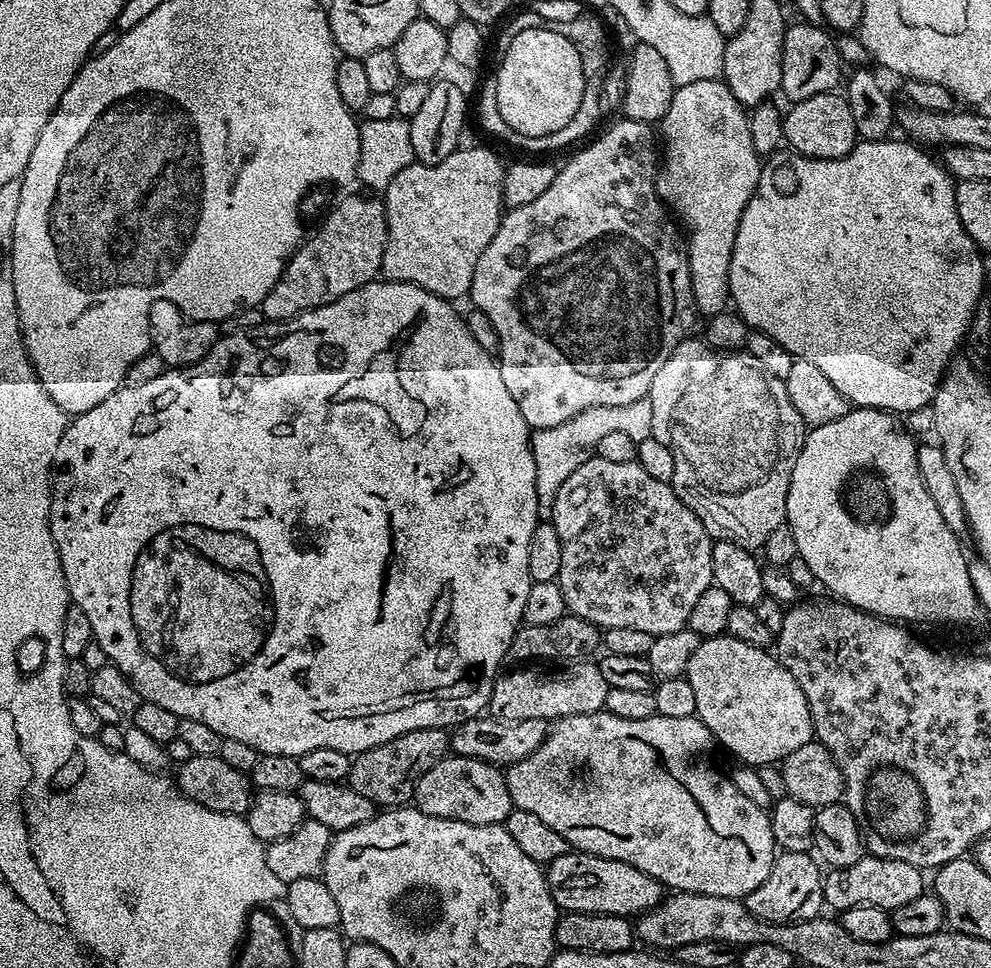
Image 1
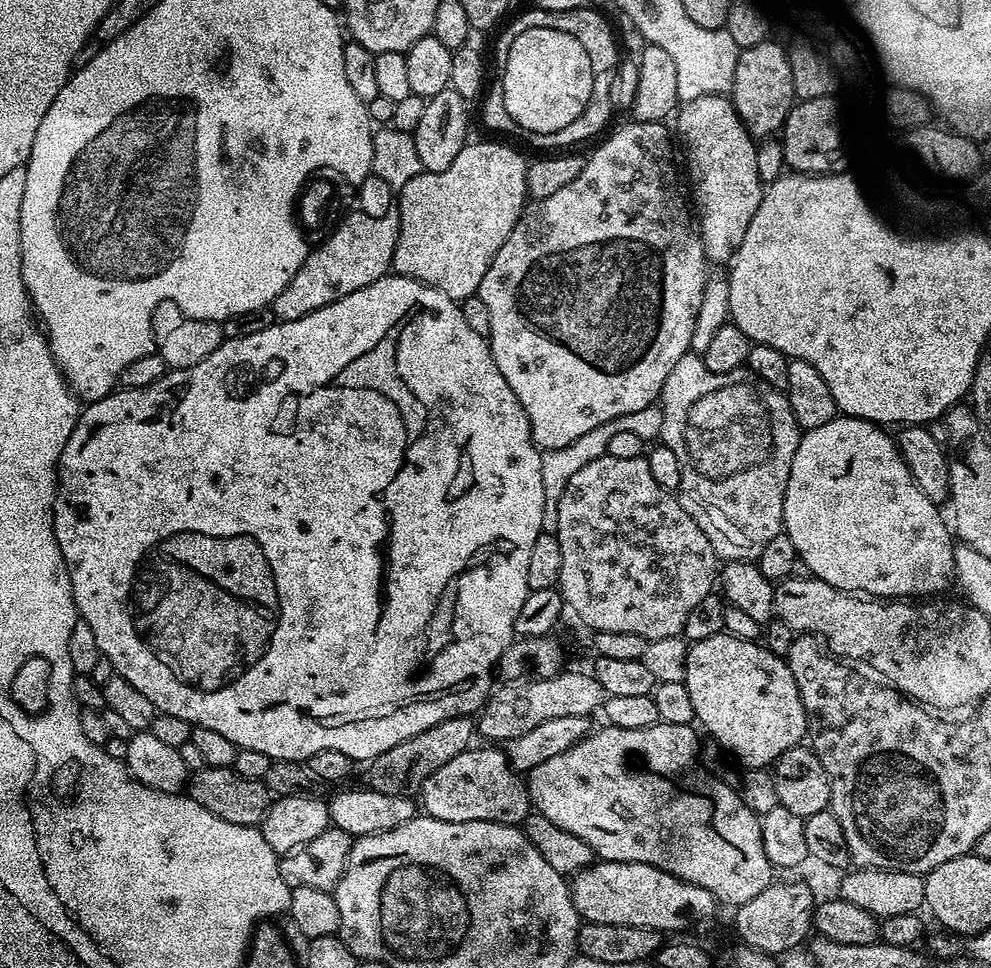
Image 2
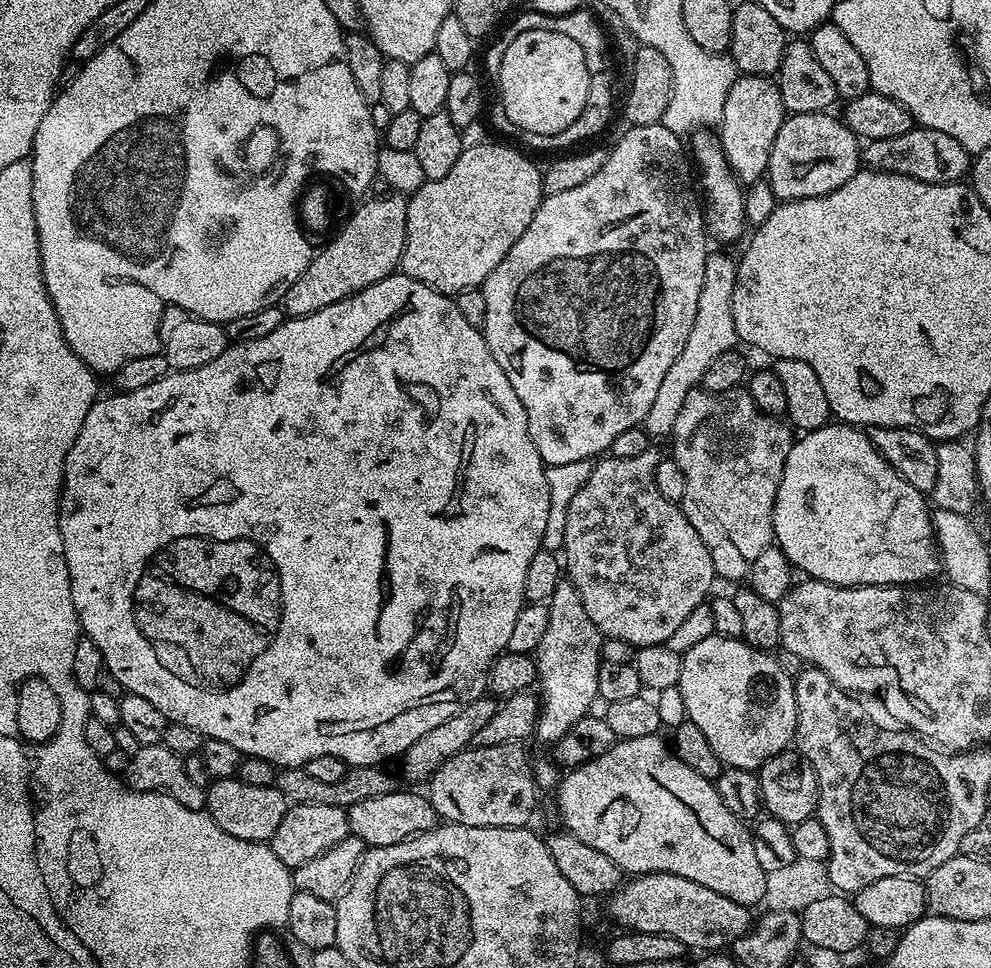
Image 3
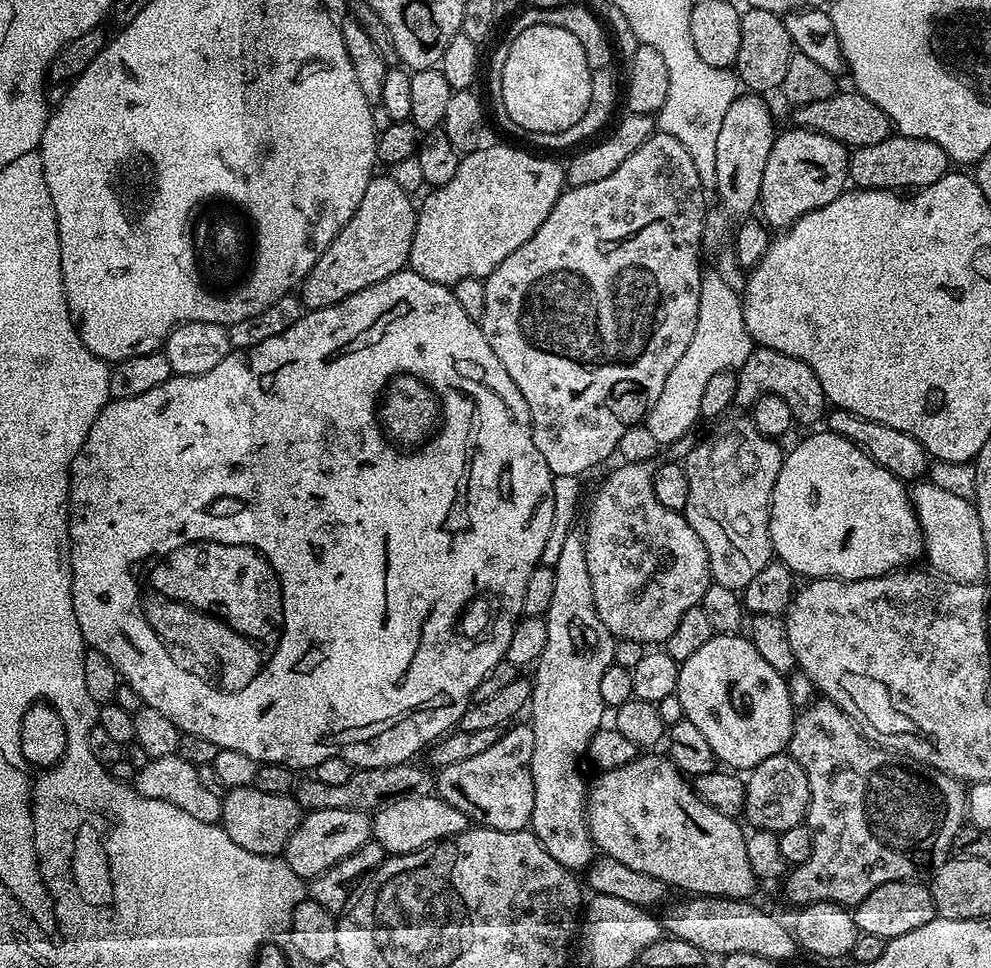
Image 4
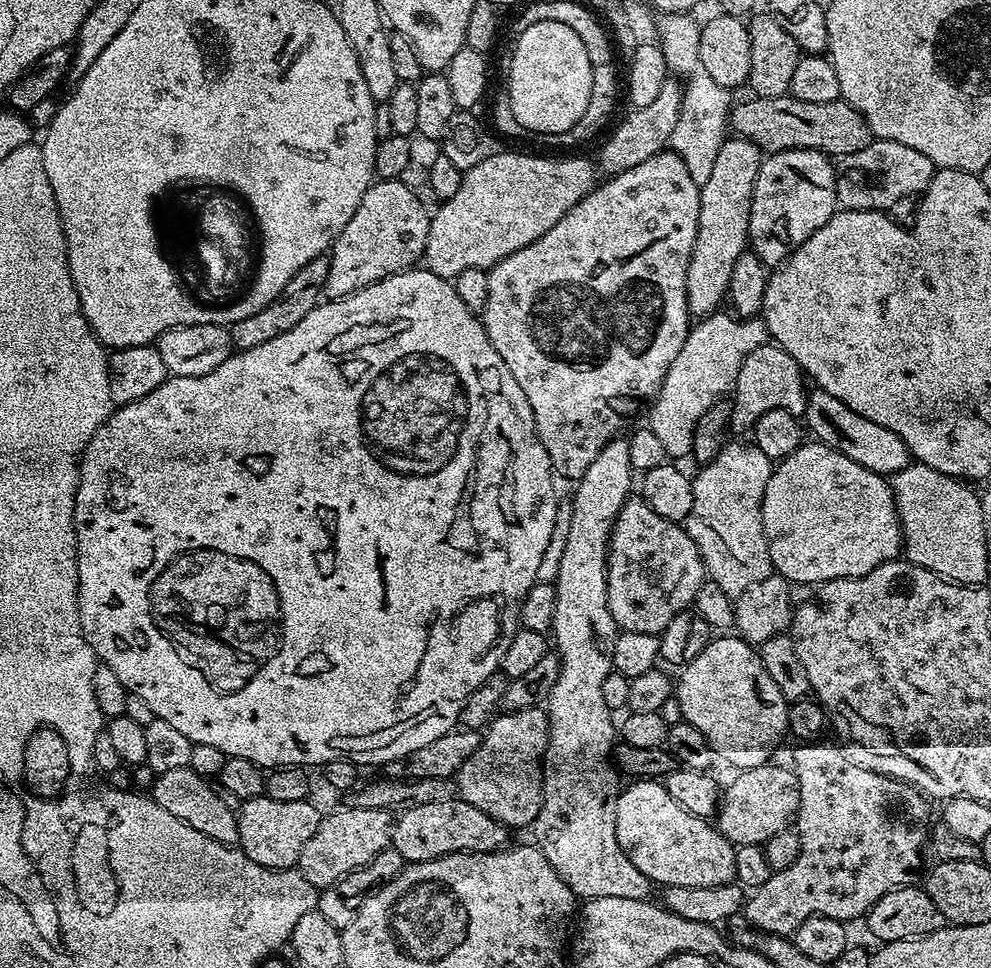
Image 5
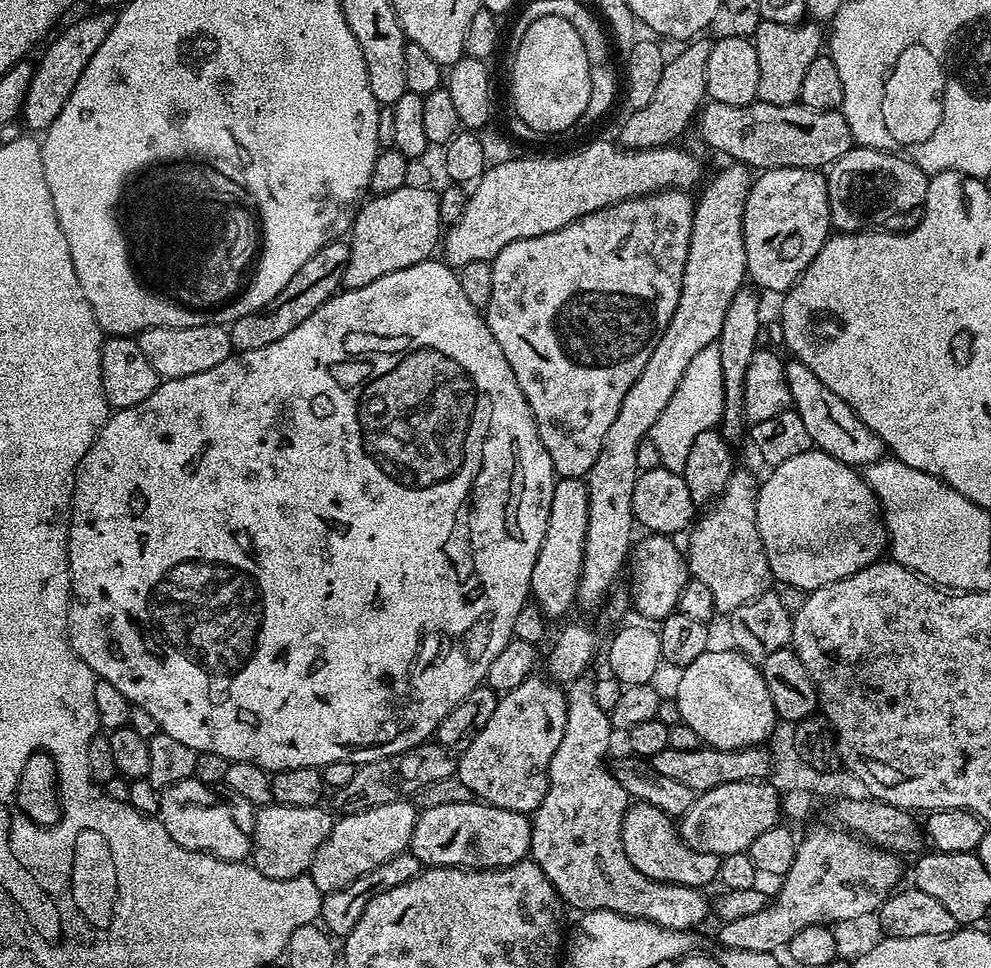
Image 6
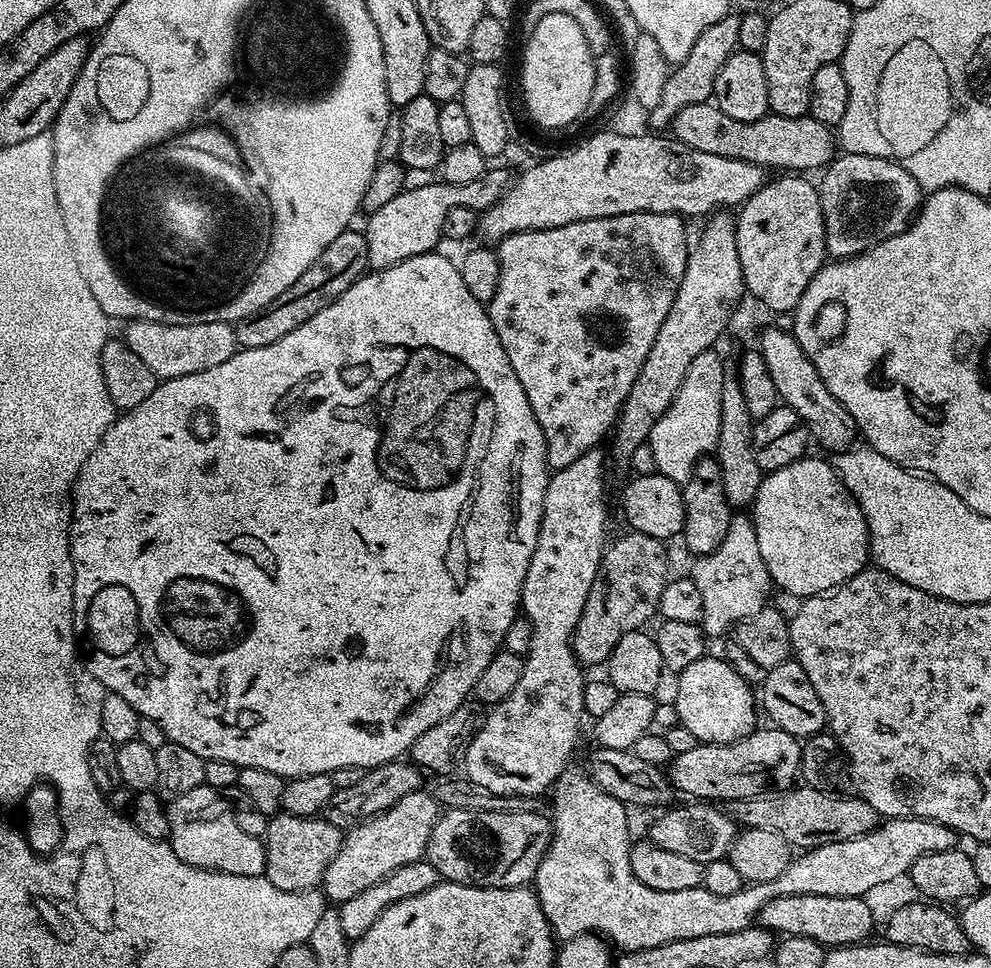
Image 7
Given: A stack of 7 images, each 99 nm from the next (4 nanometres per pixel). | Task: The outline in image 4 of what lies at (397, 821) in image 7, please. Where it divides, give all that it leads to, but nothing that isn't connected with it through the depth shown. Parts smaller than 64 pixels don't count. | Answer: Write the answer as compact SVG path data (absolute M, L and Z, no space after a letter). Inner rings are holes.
M314 810L305 811L300 818L298 830L290 834L282 853L282 859L288 863L290 870L307 882L318 874L330 870L342 858L354 854L372 834L372 821L369 813L354 810Z

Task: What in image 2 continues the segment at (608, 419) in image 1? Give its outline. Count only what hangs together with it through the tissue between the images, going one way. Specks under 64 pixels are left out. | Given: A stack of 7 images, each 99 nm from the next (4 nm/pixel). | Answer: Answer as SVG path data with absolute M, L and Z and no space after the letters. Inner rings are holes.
M654 403L634 414L626 414L622 418L611 420L586 434L582 434L582 438L570 442L570 446L545 451L542 455L542 486L546 494L546 502L544 503L545 529L555 529L558 502L562 498L562 490L566 490L566 482L570 482L570 478L574 478L574 474L578 474L578 470L582 470L582 466L594 462L594 458L602 458L606 455L610 446L610 438L614 438L614 434L618 434L622 430L630 430L630 434L638 434L638 438L642 438L646 442L655 441L662 430L662 416L661 405Z

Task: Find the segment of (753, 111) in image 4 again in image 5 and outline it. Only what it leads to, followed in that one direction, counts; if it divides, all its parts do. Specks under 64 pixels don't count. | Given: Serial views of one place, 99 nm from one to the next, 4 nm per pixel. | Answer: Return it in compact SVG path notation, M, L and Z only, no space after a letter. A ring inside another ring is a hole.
M725 139L722 150L718 150L718 159L714 161L710 182L700 185L698 234L686 274L688 311L693 317L710 316L723 305L720 303L725 303L734 262L738 262L738 254L742 254L749 247L750 202L761 159L760 147L752 140Z

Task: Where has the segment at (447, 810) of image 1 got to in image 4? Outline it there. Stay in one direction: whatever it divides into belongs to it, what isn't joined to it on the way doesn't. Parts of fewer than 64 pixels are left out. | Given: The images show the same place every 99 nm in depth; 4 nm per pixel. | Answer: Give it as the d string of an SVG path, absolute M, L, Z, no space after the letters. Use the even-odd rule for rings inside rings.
M527 723L519 724L509 727L496 739L494 746L482 750L482 754L454 762L435 773L435 795L450 802L454 810L462 810L473 825L503 832L522 832L531 825L534 810L534 730Z

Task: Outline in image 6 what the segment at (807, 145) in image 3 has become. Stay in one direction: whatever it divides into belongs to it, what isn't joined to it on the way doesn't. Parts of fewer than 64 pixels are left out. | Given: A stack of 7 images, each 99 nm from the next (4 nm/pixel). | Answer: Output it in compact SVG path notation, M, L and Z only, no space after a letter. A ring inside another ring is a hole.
M814 168L763 169L752 181L744 211L747 279L757 289L765 288L777 294L787 292L794 287L806 266L814 262L832 231L828 182L823 171Z

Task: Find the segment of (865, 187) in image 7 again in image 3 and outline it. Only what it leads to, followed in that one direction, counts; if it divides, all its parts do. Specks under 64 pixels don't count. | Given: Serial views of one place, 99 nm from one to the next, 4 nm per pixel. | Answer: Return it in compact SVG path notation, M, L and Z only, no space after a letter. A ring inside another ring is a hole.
M914 126L898 138L870 140L863 145L862 160L869 169L878 172L897 172L927 184L954 184L965 179L970 168L970 154L950 134Z

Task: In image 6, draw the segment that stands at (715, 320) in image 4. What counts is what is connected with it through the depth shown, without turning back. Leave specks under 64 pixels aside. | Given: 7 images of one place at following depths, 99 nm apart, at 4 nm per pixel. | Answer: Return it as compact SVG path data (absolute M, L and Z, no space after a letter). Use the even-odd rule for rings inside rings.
M716 344L706 346L694 354L674 396L666 402L666 410L658 414L658 422L654 422L650 439L658 449L660 467L671 472L683 473L686 457L690 454L690 446L694 446L694 438L702 434L702 430L716 428L722 418L724 395L722 394L722 354Z

